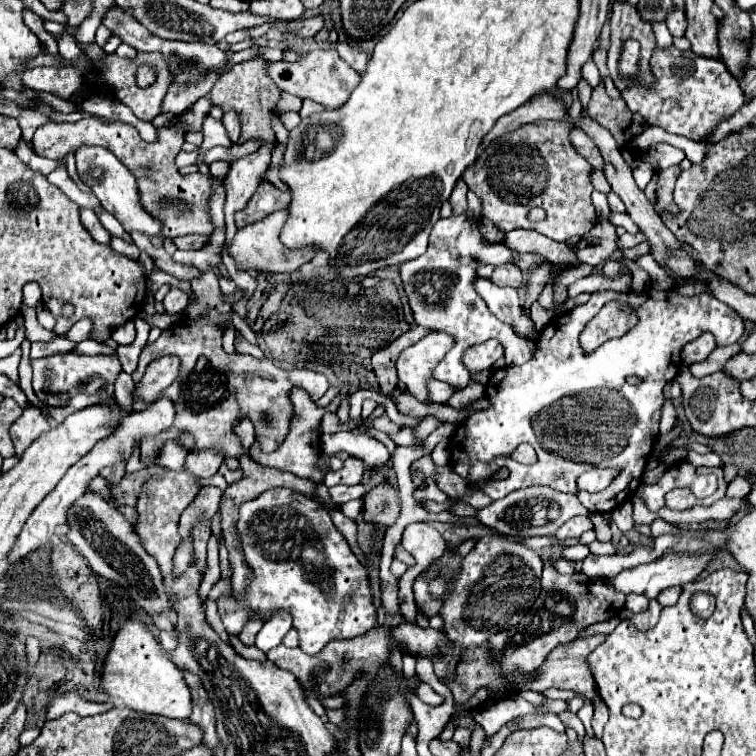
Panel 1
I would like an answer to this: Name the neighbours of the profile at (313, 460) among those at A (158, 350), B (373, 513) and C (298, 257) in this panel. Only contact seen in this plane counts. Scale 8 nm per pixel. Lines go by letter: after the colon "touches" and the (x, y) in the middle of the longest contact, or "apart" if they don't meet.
A: touches (290, 419)
B: apart
C: apart

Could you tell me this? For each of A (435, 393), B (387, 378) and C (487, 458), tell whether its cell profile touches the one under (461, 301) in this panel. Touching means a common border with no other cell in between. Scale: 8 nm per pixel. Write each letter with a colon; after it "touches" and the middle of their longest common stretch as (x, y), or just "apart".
A: touches (446, 382)
B: touches (425, 327)
C: touches (526, 361)

